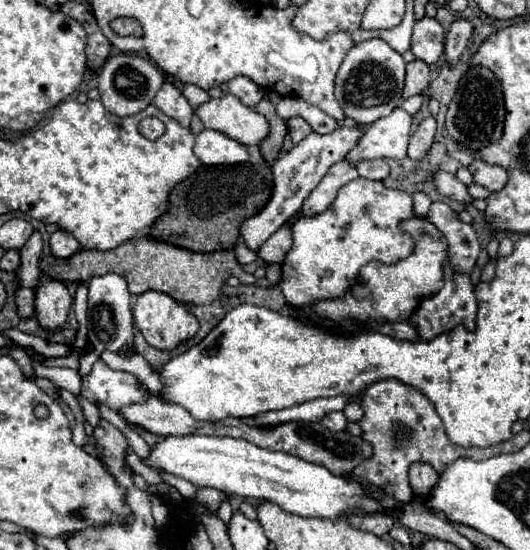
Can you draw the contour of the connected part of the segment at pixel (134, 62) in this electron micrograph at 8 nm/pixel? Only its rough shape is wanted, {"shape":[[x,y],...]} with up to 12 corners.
{"shape":[[139,53],[105,61],[97,89],[117,117],[151,105],[163,71]]}

